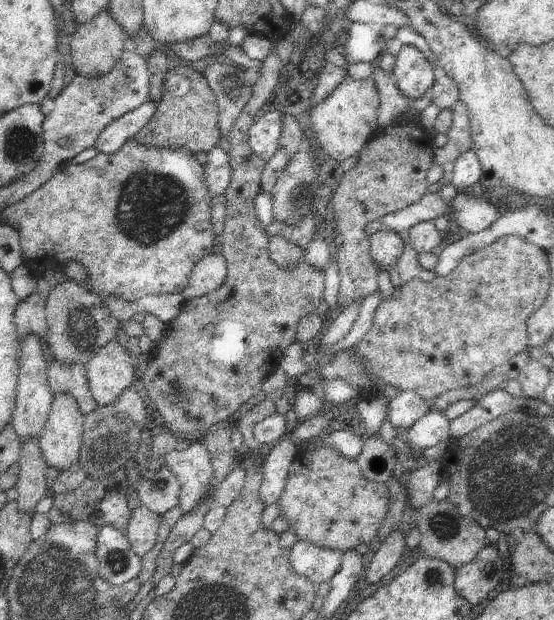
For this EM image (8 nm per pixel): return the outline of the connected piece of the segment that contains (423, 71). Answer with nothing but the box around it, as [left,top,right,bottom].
[392,44,436,101]

